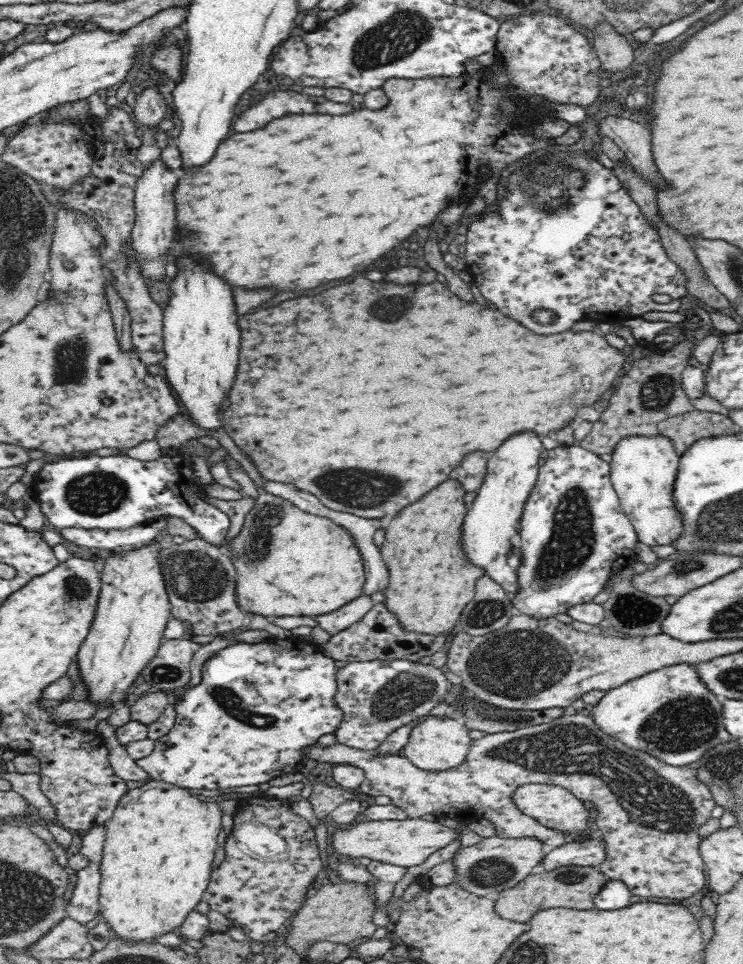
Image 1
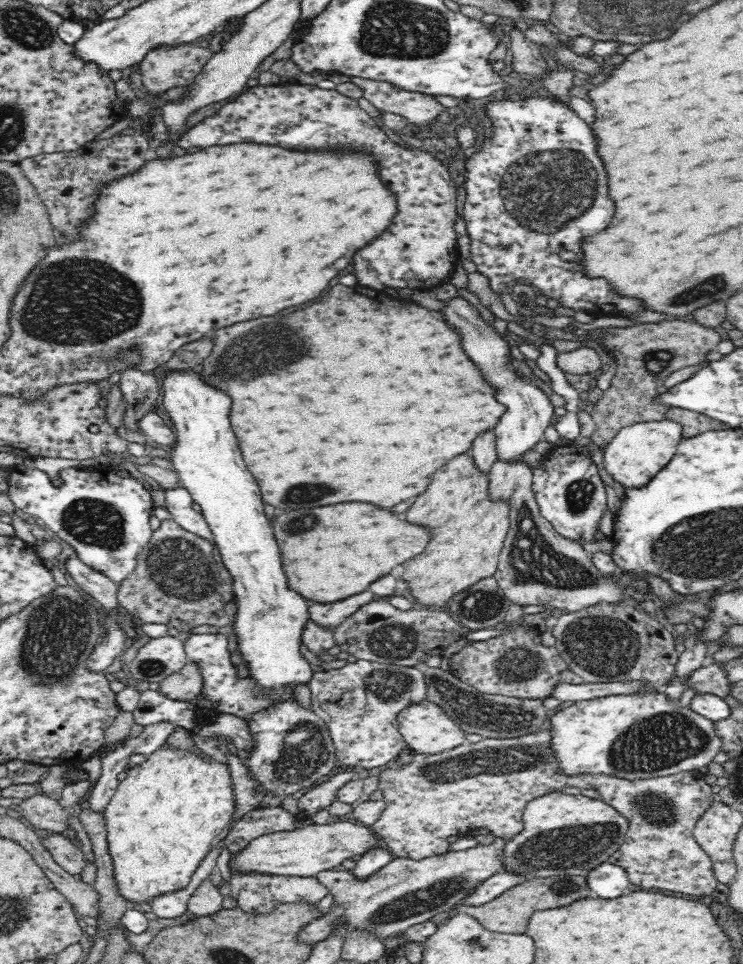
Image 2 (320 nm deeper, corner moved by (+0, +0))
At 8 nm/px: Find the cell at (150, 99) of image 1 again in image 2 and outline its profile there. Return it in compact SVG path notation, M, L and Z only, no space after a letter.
M199 41L186 44L160 44L156 48L152 48L138 63L140 76L138 80L153 93L166 92L168 88L174 86L190 87L202 72L205 64L218 52L213 51L210 47L202 47Z

